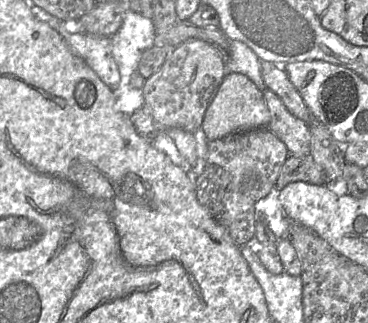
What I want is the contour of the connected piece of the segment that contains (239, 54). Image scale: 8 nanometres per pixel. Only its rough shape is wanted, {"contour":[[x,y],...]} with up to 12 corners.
{"contour":[[231,40],[225,75],[241,73],[267,88],[263,62],[246,44]]}

